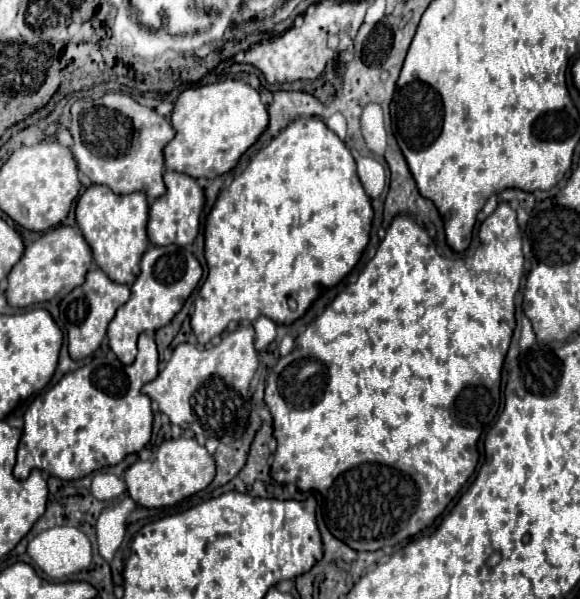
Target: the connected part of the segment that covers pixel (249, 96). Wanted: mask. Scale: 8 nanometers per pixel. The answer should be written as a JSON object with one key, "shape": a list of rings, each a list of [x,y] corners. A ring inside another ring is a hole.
{"shape":[[[229,79],[215,85],[185,89],[175,101],[171,123],[177,135],[165,147],[165,165],[195,179],[215,179],[229,173],[239,163],[241,155],[257,143],[263,131],[267,131],[269,115],[257,89]]]}

